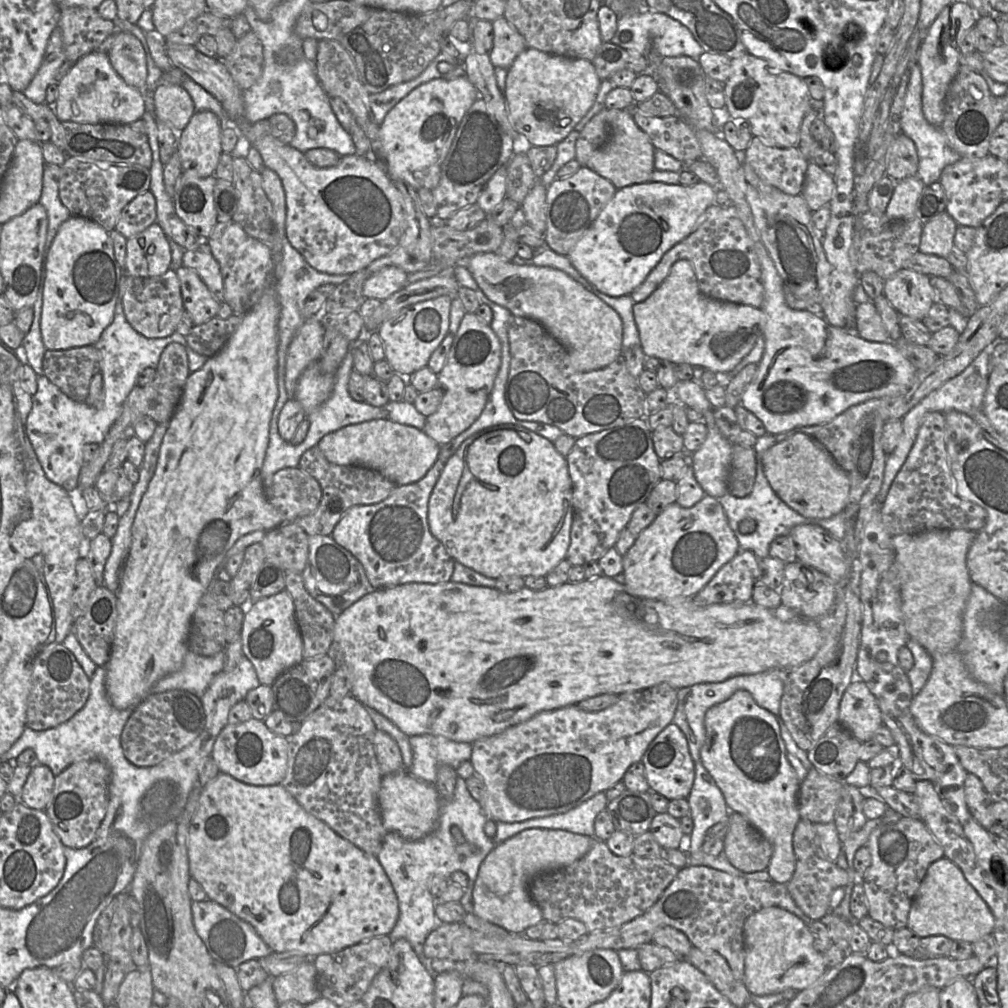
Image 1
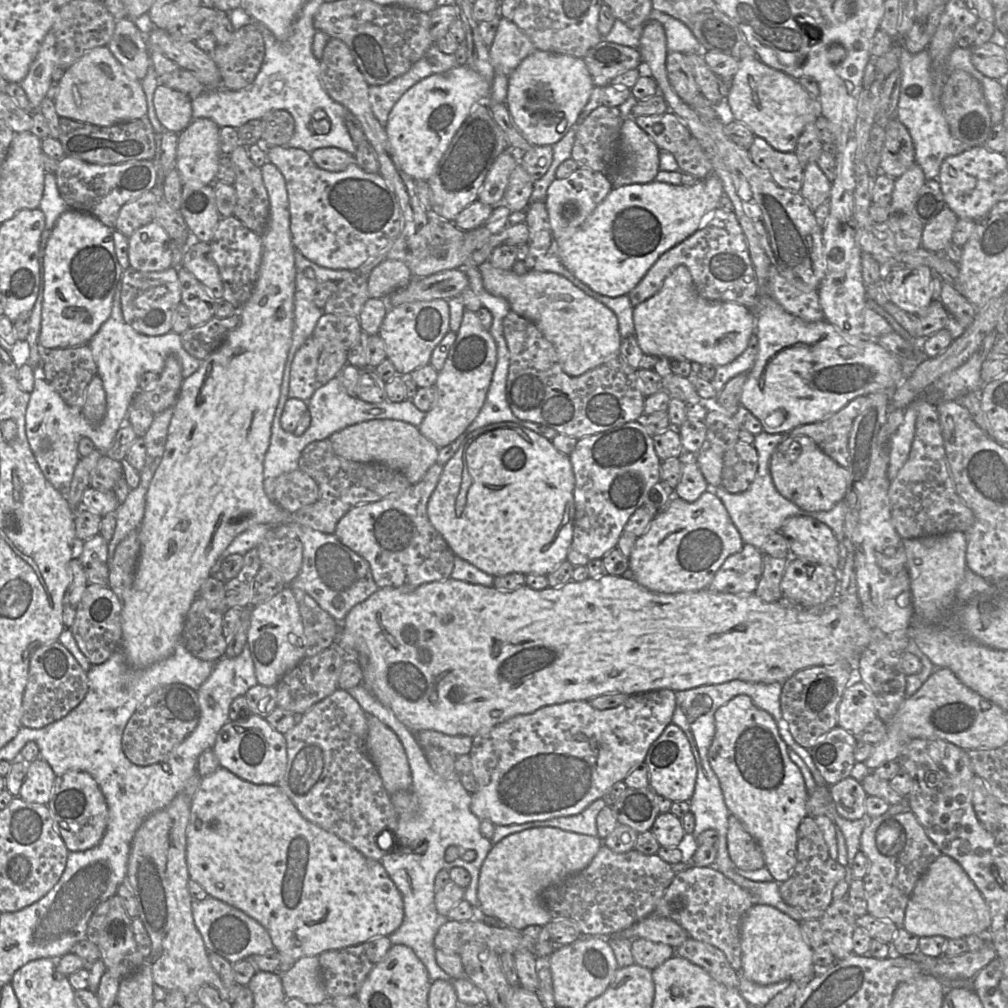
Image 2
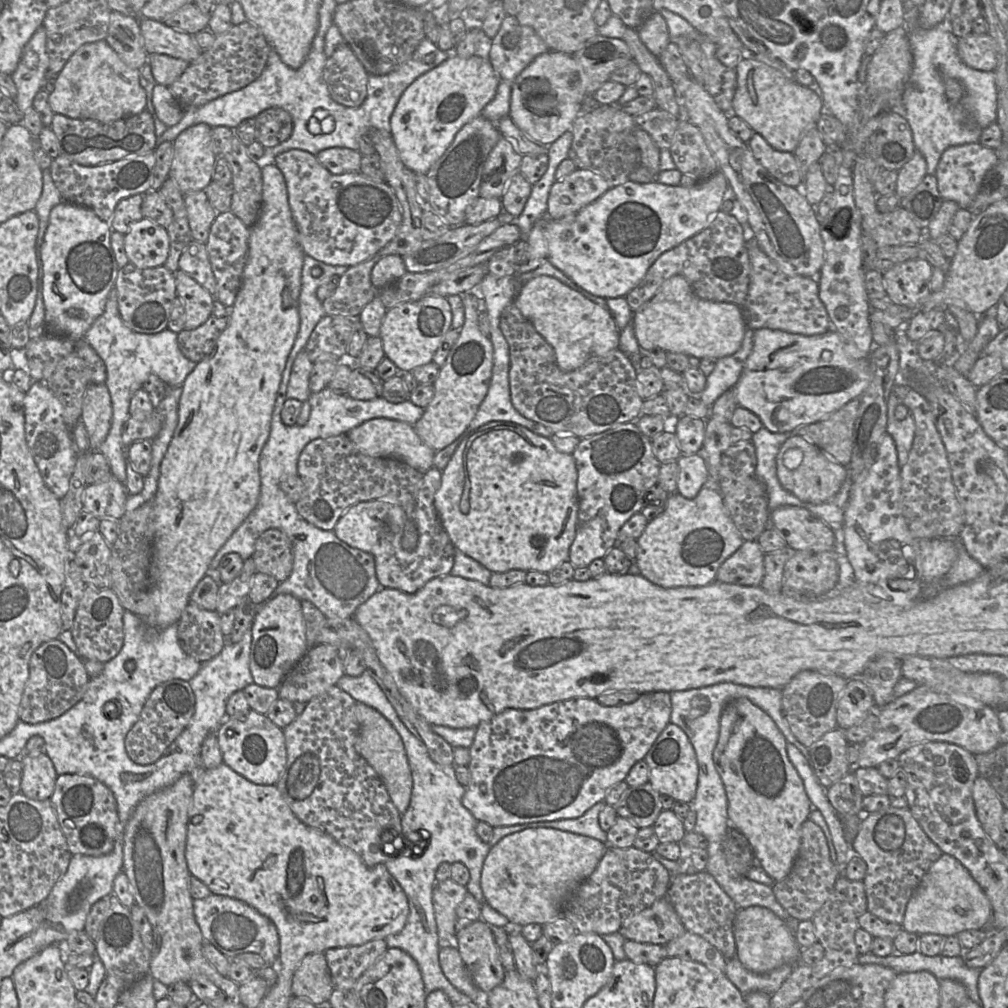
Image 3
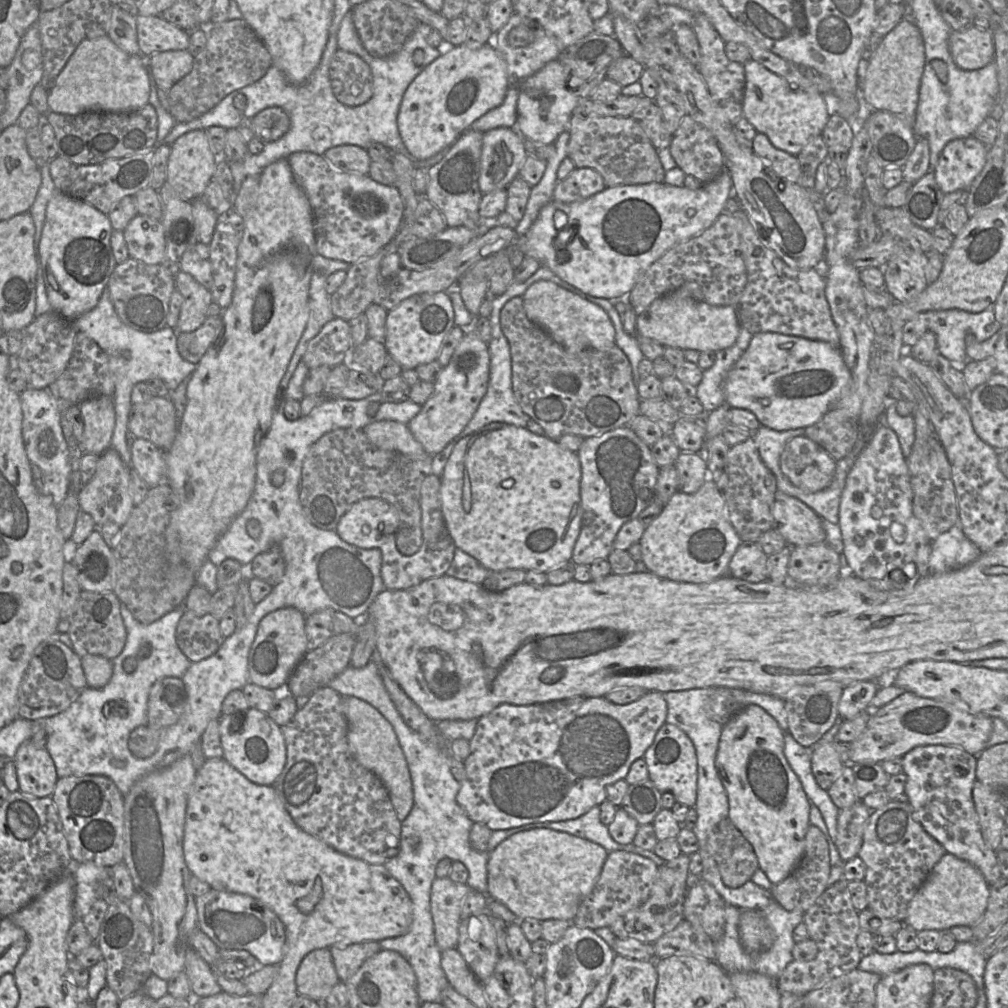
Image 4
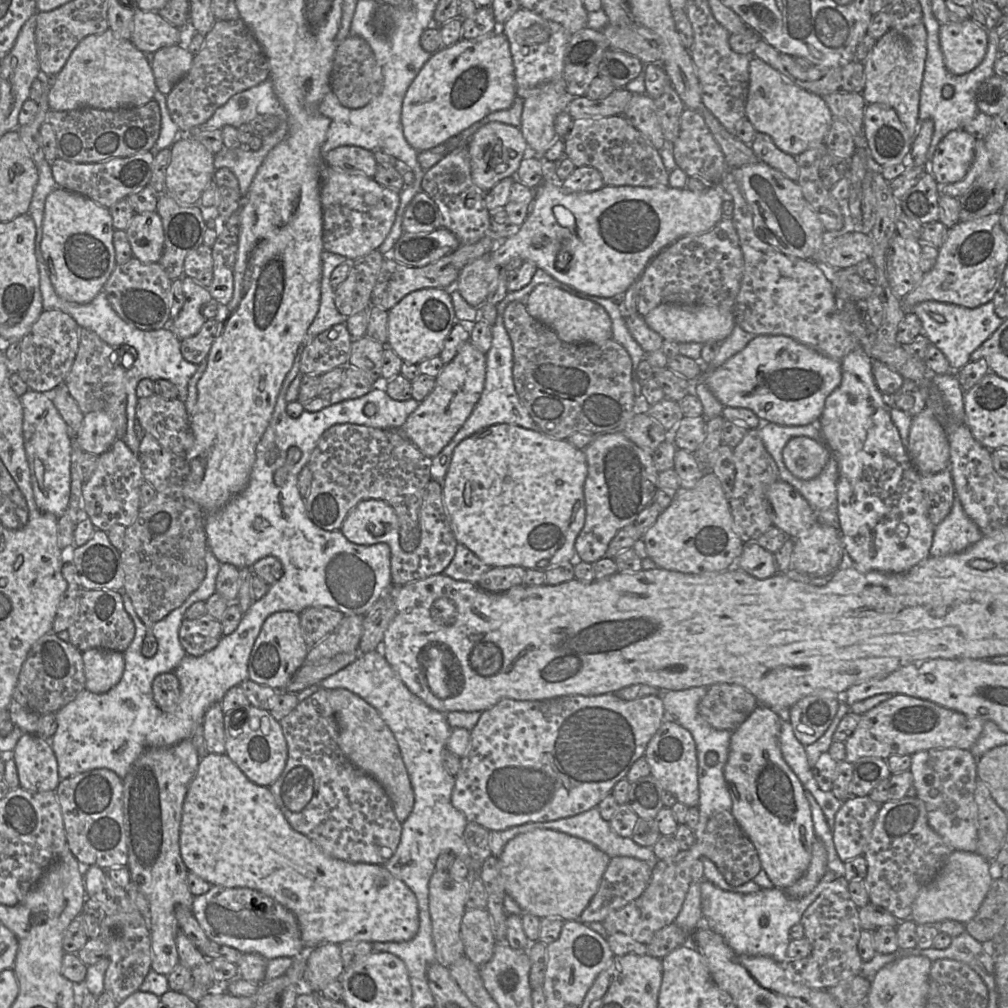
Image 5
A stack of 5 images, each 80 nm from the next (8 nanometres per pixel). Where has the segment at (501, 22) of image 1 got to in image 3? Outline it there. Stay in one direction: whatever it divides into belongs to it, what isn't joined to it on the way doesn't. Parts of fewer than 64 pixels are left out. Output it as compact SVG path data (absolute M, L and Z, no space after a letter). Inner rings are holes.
M506 15L492 38L489 60L501 80L514 79L540 54L549 48L530 26L522 26L514 16ZM519 29L520 41L513 49L503 45L503 38L509 32Z

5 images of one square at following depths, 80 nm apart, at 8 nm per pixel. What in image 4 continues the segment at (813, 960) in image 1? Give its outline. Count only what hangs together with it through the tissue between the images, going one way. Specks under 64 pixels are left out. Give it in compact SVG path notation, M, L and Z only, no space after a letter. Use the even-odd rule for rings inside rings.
M758 910L741 911L738 934L743 950L749 955L767 951L775 940L774 930Z

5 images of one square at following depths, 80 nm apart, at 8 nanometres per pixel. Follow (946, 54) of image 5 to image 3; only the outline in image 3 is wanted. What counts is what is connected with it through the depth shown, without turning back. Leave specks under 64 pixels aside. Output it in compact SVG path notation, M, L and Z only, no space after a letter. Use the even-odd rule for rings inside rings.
M970 33L957 39L960 59L969 67L980 71L993 71L997 65L995 40L988 34Z

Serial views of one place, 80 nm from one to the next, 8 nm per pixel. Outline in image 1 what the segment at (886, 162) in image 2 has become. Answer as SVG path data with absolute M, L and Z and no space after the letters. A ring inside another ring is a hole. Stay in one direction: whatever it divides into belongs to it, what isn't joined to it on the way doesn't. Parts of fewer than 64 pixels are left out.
M900 133L891 143L886 152L886 175L890 178L903 180L917 175L917 149L909 137Z

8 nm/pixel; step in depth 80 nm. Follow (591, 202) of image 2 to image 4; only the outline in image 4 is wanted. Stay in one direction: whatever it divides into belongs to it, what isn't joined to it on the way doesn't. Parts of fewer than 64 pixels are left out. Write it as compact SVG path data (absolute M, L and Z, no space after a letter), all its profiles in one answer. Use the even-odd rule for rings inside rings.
M574 168L565 179L558 181L553 200L573 203L585 200L606 188L601 174L592 168Z

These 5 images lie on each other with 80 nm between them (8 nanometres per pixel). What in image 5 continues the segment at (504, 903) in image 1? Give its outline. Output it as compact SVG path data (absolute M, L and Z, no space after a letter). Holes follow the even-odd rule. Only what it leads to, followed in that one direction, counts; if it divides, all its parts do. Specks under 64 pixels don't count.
M535 829L512 838L499 856L500 873L506 895L525 912L539 918L558 917L564 921L579 920L598 890L611 858L591 843L552 829Z

